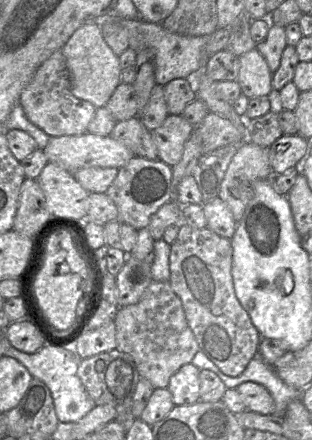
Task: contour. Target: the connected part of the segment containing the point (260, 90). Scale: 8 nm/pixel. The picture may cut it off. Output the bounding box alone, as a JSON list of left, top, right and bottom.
[237,48,274,98]

